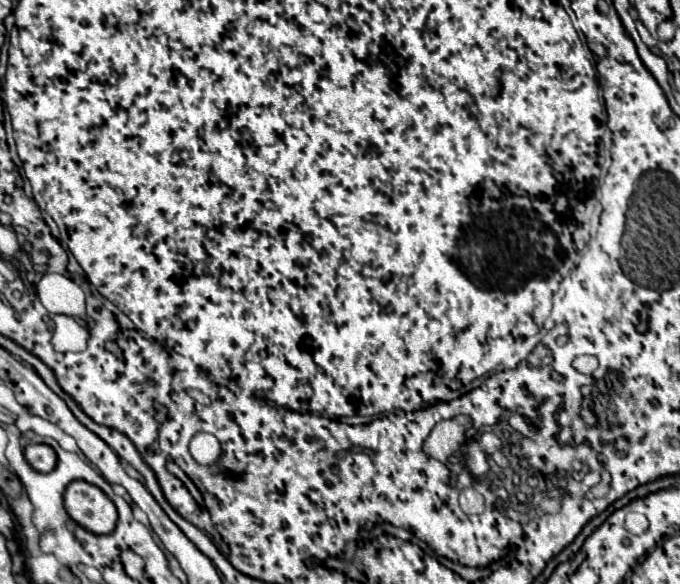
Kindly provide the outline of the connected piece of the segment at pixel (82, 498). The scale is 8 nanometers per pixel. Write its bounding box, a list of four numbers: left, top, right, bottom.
[64,482,118,534]

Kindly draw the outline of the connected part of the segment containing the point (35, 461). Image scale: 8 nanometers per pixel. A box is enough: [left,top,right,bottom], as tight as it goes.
[24,444,56,472]

